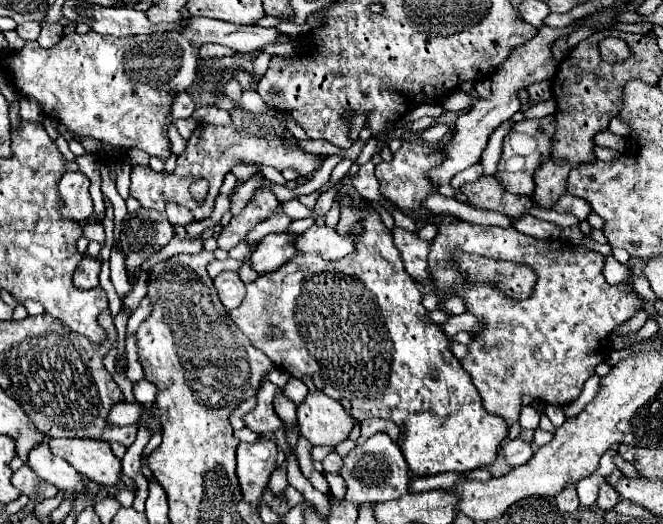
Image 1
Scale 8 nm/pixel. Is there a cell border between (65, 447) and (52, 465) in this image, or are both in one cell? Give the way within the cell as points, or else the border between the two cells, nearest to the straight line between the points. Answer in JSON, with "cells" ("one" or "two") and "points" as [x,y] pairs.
{"cells":"two","points":[[47,441],[49,450],[55,456],[60,456],[63,460],[66,460],[66,463],[73,466],[77,472],[80,472],[88,482]]}

